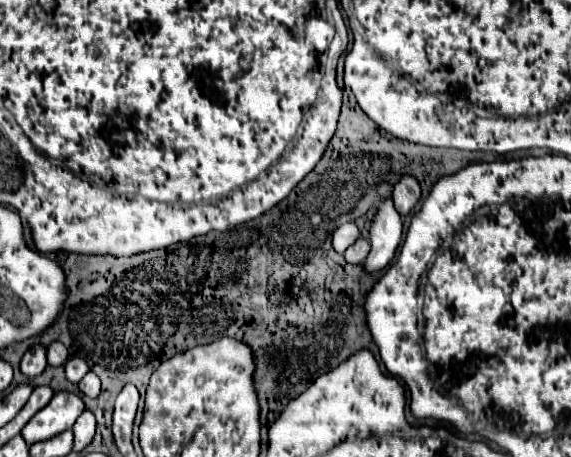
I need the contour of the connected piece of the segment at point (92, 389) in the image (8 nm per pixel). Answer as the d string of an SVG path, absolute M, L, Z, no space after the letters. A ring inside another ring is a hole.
M87 372L87 374L83 376L83 380L79 382L79 390L81 390L85 396L95 398L95 396L99 394L99 390L101 390L101 382L99 382L99 378L97 378L93 372Z

